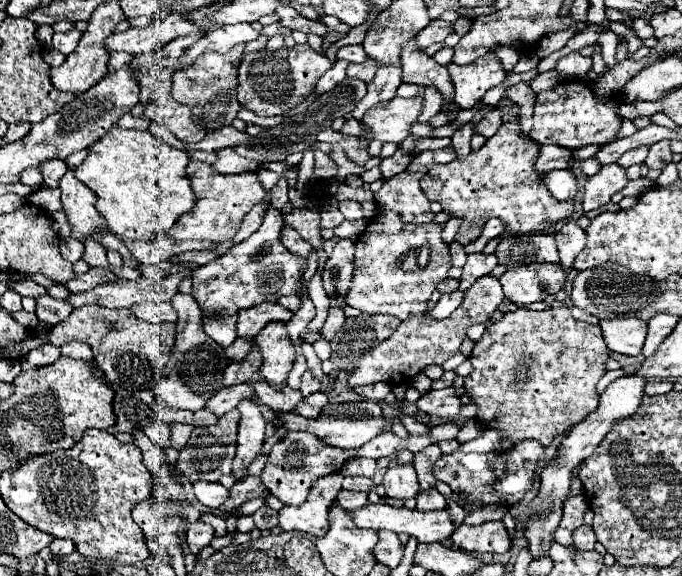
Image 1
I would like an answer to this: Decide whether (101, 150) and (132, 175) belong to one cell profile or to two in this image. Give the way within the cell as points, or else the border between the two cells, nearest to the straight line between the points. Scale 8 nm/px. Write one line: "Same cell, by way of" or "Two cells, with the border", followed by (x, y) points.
Same cell, by way of (106, 154)

